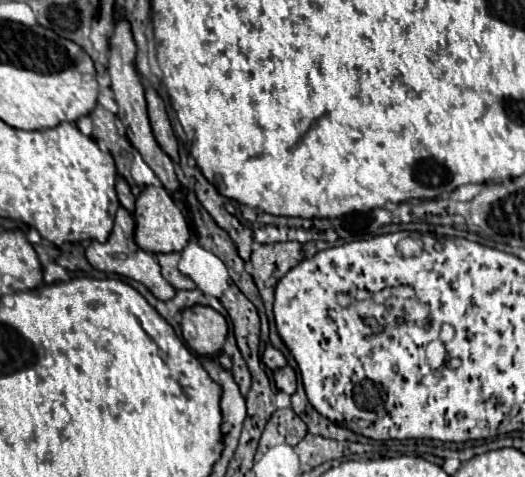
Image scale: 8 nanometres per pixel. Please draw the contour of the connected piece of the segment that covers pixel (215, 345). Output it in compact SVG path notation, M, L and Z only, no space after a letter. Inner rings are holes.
M194 304L182 312L182 336L186 344L202 356L216 356L222 352L228 324L226 318L210 306Z

